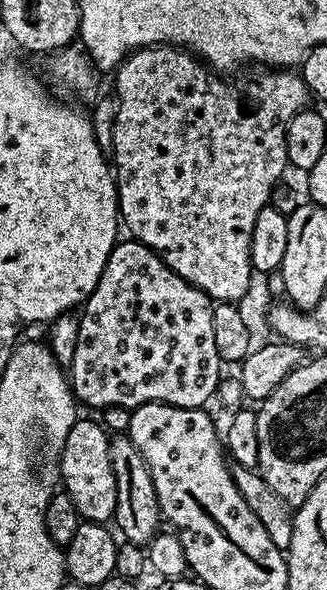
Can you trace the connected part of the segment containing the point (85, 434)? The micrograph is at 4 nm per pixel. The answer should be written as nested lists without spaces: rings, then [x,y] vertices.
[[[76,419],[75,424],[69,430],[69,438],[65,438],[63,452],[59,455],[57,465],[58,475],[63,476],[62,491],[67,493],[69,498],[73,498],[73,506],[77,506],[80,517],[84,521],[93,524],[107,524],[114,517],[117,506],[117,486],[113,478],[113,466],[109,462],[109,446],[111,441],[102,423],[91,420]]]

